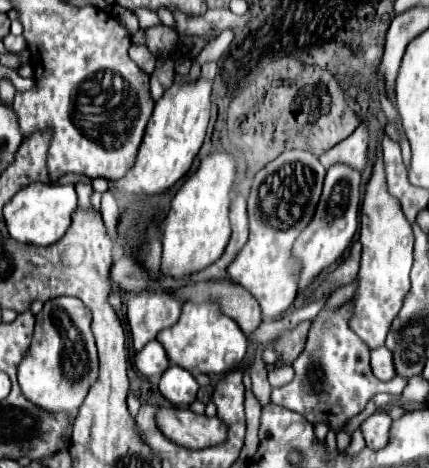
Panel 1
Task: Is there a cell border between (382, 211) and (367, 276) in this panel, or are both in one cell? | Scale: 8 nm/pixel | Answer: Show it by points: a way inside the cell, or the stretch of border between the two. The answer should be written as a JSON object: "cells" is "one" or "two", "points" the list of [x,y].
{"cells":"one","points":[[379,272]]}

